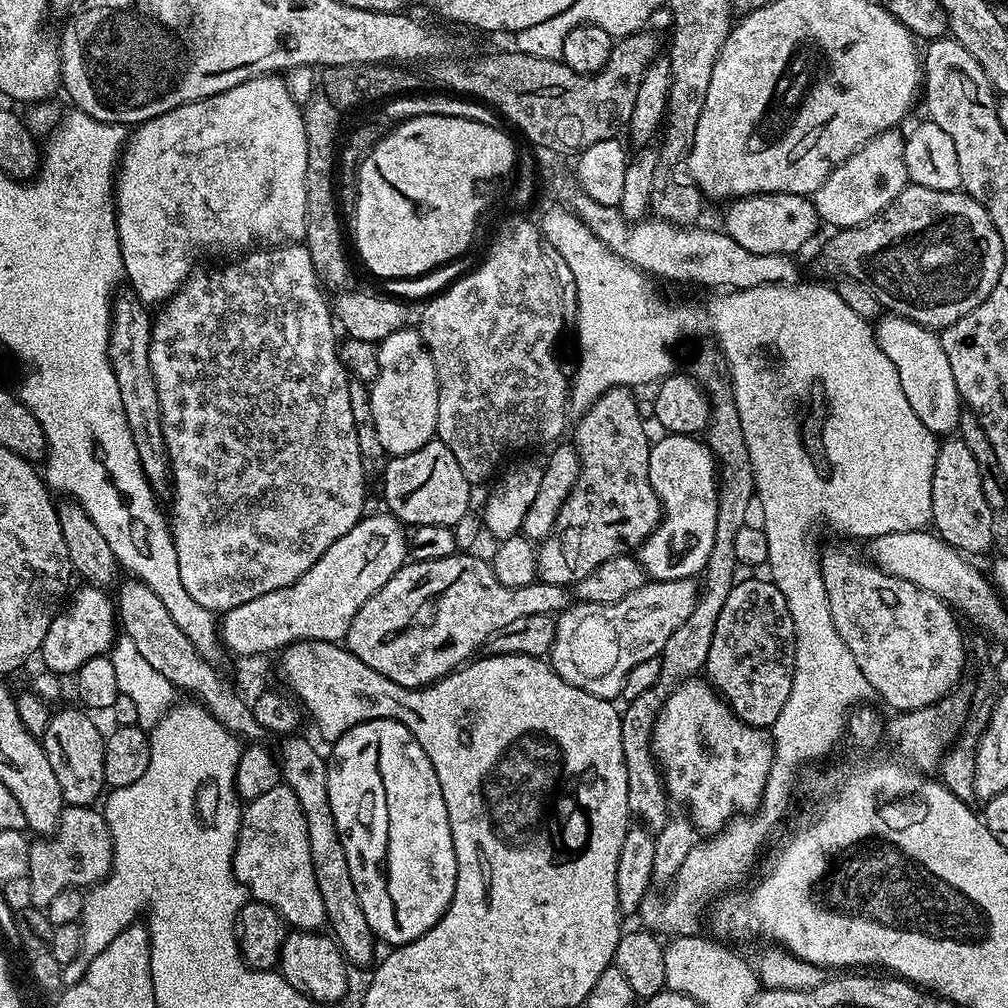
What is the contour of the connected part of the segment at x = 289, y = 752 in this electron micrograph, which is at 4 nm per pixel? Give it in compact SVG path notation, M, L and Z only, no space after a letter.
M293 734L283 741L284 744L278 748L278 763L280 765L280 775L283 783L287 784L290 790L294 790L294 794L298 798L298 806L302 806L302 814L306 818L306 830L308 831L308 837L310 838L310 862L314 862L314 882L318 882L318 894L322 894L322 906L326 906L326 914L328 915L326 924L330 929L330 935L337 944L340 945L340 951L344 953L345 960L348 961L349 965L355 966L356 964L360 968L364 968L368 963L371 965L373 961L377 959L376 956L376 944L378 945L378 938L372 933L372 927L370 922L366 922L366 913L362 911L362 902L358 902L358 890L354 890L354 878L350 878L350 865L346 863L346 850L342 846L342 838L338 834L338 826L334 822L334 810L330 810L330 790L328 789L328 760L325 757L320 757L320 752L311 744L308 740L303 740L300 734Z

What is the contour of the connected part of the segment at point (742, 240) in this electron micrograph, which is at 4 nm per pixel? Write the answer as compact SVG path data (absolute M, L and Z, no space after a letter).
M762 192L759 196L736 198L725 208L728 209L724 212L723 231L734 238L738 246L750 250L750 254L792 256L822 228L815 203L807 196L789 192Z

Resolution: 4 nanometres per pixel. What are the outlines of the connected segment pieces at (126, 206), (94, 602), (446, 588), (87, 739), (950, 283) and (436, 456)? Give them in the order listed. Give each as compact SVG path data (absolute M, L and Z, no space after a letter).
M265 74L262 76L255 76L252 80L242 82L238 86L234 86L222 94L214 94L213 96L206 97L204 100L195 100L189 104L178 106L166 114L156 116L152 120L148 120L146 123L139 125L139 127L137 127L133 132L136 133L134 133L133 136L131 133L131 135L127 137L124 151L118 165L118 179L114 185L114 191L116 193L116 225L118 226L118 238L120 239L122 262L124 263L124 274L127 283L130 285L132 291L135 292L137 298L141 300L144 305L159 306L163 304L164 301L169 300L170 297L179 290L181 284L183 284L189 276L193 275L193 273L197 271L198 265L196 265L196 263L198 263L199 260L216 260L219 256L228 256L224 258L239 258L253 250L278 248L303 241L304 235L306 234L306 222L308 221L308 211L306 210L306 130L304 129L304 117L302 115L301 105L294 102L292 90L288 87L283 75Z
M80 587L84 588L78 589L77 592L75 589L71 593L70 599L50 622L50 630L46 630L46 638L42 638L38 656L39 659L44 659L43 667L53 674L65 674L64 672L74 674L86 662L90 662L90 658L105 655L111 649L118 635L118 609L113 597L103 588Z
M457 554L438 558L434 562L406 562L382 590L378 590L354 614L346 637L346 647L366 666L386 674L403 688L422 688L443 680L451 672L469 663L480 647L492 637L503 633L518 618L526 614L559 614L573 603L574 596L565 585L534 583L521 588L507 588L494 578L494 570L487 559L479 560L475 554Z
M76 708L53 711L50 726L46 726L42 743L46 758L58 778L58 787L62 790L65 805L92 806L101 799L106 788L102 770L106 736L103 731L100 733L99 726L88 717L91 715L87 711Z
M909 183L908 187L900 191L898 198L894 198L894 202L890 202L890 206L886 206L874 219L867 220L865 224L859 224L853 228L833 231L831 234L833 236L825 242L824 249L820 252L820 264L824 267L826 275L857 280L862 282L862 286L870 286L872 296L879 302L881 309L887 310L893 316L904 316L906 319L913 320L914 323L921 324L922 327L933 330L948 328L954 322L958 322L958 318L970 314L970 310L974 310L974 306L981 304L990 294L990 290L994 290L994 286L1002 274L1002 266L1006 263L1006 250L1002 246L1002 238L998 234L990 214L985 210L984 205L978 203L974 198L970 198L963 190L955 192L930 190L926 186Z
M440 439L426 442L410 454L389 459L382 475L383 498L387 511L405 526L446 526L452 528L468 511L472 500L473 485L462 474L457 458L449 446Z

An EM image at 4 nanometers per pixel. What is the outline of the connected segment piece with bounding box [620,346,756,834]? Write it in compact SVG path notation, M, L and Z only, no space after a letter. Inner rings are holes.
M719 347L704 348L692 360L690 375L708 394L712 413L706 429L706 443L718 465L718 518L714 546L710 550L708 565L702 573L702 591L697 595L694 614L670 634L666 646L660 651L658 682L650 690L627 701L620 712L622 730L622 754L628 783L628 810L633 817L640 816L639 823L653 834L660 833L670 818L670 797L664 787L664 774L652 756L652 731L654 722L670 694L684 680L699 677L705 671L718 614L726 603L727 595L738 580L738 563L734 554L734 538L738 530L749 523L748 507L753 507L756 494L756 476L752 472L750 450L746 450L746 434L742 434L742 418L738 418L738 406L732 393L732 380L728 376L728 363Z

